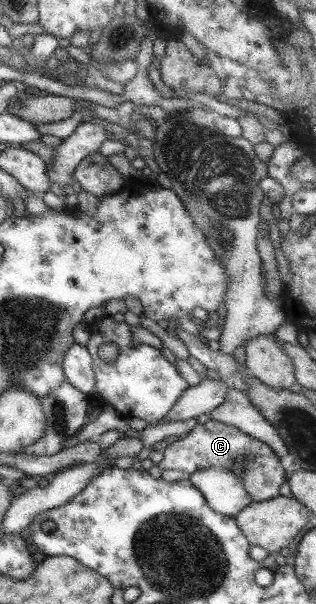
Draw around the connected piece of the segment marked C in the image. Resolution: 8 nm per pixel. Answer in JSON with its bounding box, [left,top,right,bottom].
[157,420,289,502]

